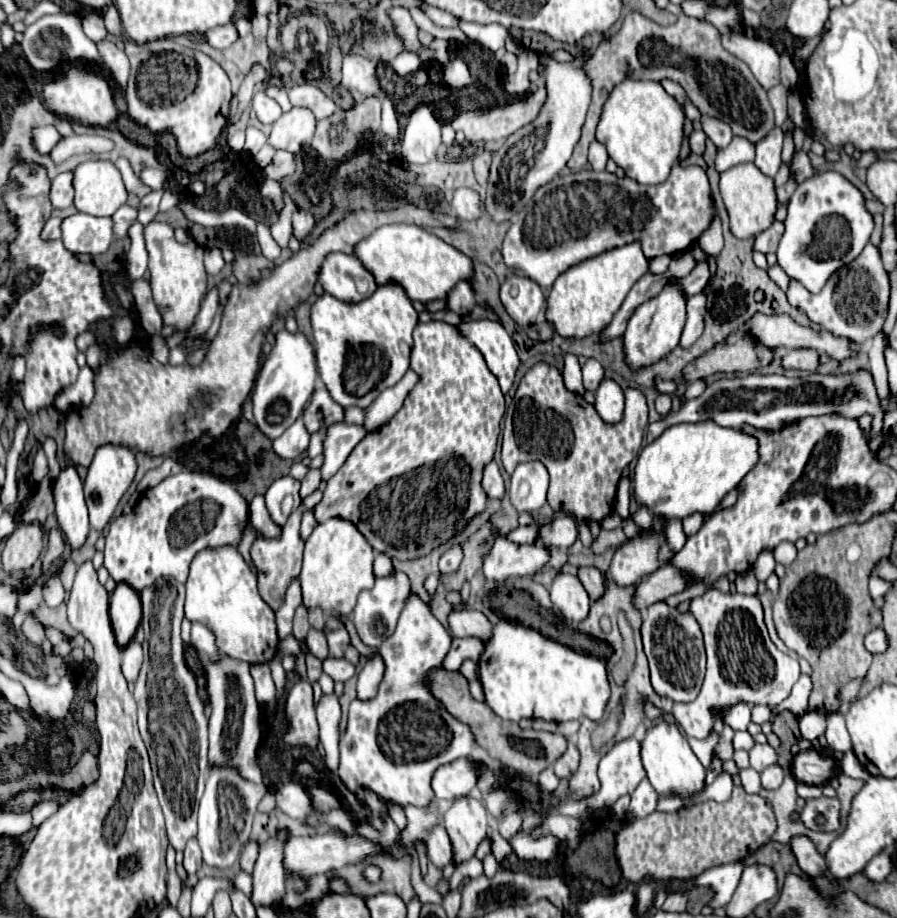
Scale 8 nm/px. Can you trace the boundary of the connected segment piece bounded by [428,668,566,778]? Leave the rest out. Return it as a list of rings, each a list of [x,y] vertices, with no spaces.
[[[436,668],[436,672],[428,672],[428,688],[432,688],[432,694],[444,708],[456,716],[462,724],[468,724],[472,728],[472,734],[476,736],[476,744],[488,752],[492,760],[498,760],[504,768],[524,774],[524,776],[538,776],[544,768],[550,768],[566,750],[566,738],[556,732],[538,732],[538,730],[522,730],[516,722],[500,720],[488,708],[484,702],[478,702],[470,696],[468,682],[460,672],[448,672],[442,668]]]

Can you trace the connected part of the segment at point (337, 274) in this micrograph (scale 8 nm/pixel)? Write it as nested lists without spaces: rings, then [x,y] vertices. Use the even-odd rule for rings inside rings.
[[[334,252],[330,254],[320,270],[320,284],[328,294],[344,302],[360,302],[376,292],[378,284],[374,276],[356,260],[354,256]],[[356,280],[366,280],[366,294],[360,294],[356,288]]]

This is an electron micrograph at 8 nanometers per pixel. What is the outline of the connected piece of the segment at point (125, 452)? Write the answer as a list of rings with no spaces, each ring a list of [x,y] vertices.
[[[102,446],[98,448],[94,462],[88,468],[88,476],[84,482],[84,494],[86,494],[86,504],[90,510],[90,524],[94,530],[102,532],[106,528],[106,524],[110,522],[120,498],[124,496],[124,492],[128,490],[128,486],[132,484],[136,476],[136,460],[134,460],[134,452],[122,446]]]

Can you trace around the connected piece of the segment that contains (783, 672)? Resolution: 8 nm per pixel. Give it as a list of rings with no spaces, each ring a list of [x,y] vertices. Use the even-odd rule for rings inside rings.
[[[710,588],[704,596],[690,600],[690,612],[700,624],[706,656],[708,656],[702,690],[694,702],[688,704],[674,702],[668,712],[664,708],[654,706],[652,702],[644,704],[644,714],[648,720],[656,720],[666,714],[672,714],[676,722],[682,726],[686,736],[704,740],[712,732],[712,724],[714,724],[714,718],[710,714],[712,708],[734,706],[738,702],[750,706],[752,704],[776,706],[790,694],[792,686],[800,676],[800,666],[798,660],[780,652],[770,640],[764,624],[764,610],[758,596],[722,594],[720,590]]]

